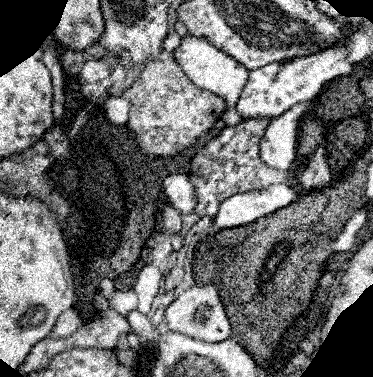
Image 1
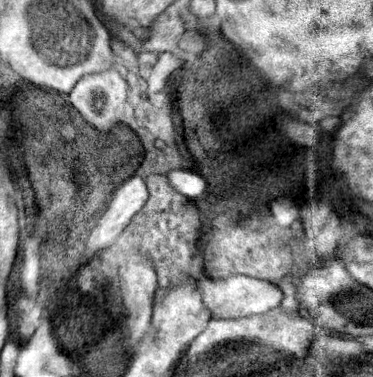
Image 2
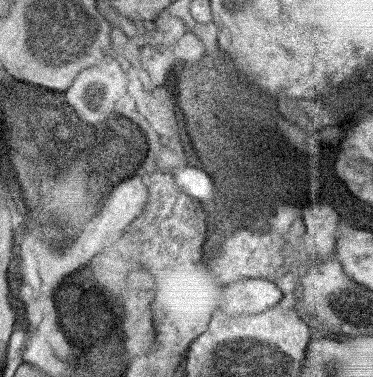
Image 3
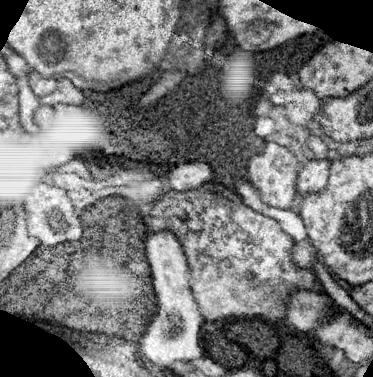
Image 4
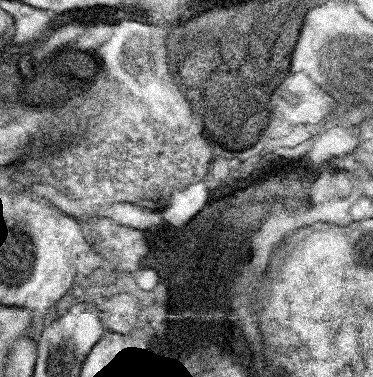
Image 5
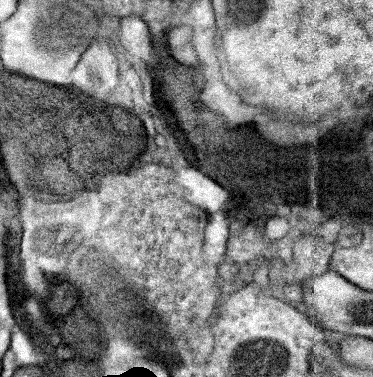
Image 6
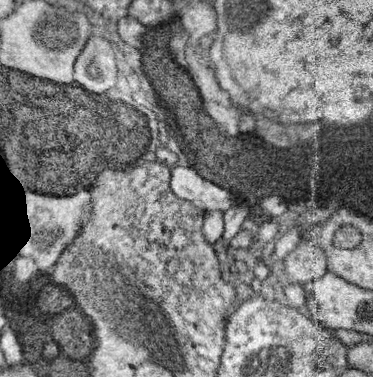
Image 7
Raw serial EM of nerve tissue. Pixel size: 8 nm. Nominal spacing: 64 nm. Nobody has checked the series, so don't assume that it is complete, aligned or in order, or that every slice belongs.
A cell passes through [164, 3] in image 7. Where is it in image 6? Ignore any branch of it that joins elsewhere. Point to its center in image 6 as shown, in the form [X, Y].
[160, 14]

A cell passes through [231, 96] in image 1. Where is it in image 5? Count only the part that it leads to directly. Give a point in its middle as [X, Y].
[84, 265]

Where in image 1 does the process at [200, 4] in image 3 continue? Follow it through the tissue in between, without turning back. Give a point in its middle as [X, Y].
[67, 323]

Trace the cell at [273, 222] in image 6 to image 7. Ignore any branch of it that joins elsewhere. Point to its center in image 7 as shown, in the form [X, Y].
[269, 230]

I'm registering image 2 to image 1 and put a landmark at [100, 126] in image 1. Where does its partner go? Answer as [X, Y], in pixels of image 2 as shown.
[289, 185]

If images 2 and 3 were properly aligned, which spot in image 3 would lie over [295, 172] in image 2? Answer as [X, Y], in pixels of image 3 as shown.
[298, 176]

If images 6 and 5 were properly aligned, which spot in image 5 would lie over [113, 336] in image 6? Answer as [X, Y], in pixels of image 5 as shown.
[41, 112]

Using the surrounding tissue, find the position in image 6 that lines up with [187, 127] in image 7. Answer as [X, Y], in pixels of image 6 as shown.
[184, 122]

